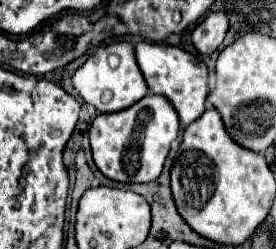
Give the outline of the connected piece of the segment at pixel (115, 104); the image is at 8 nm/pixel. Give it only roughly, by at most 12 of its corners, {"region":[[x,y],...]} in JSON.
{"region":[[127,41],[99,47],[73,87],[97,113],[147,93]]}

